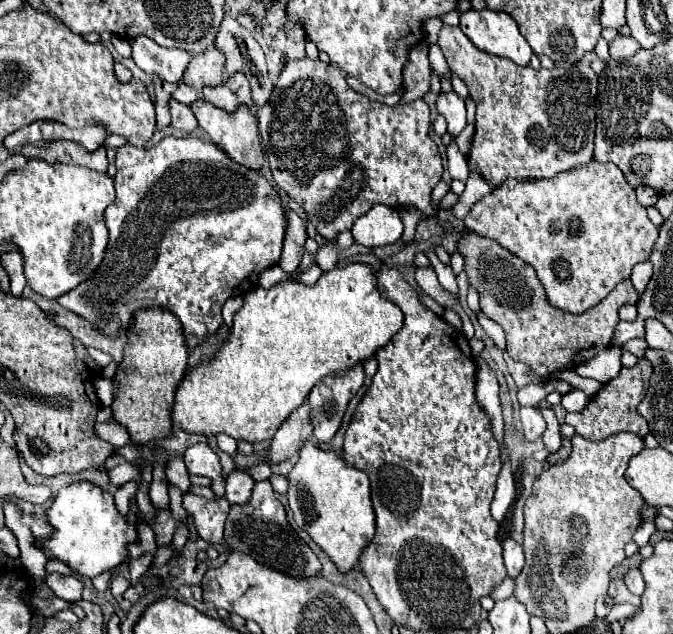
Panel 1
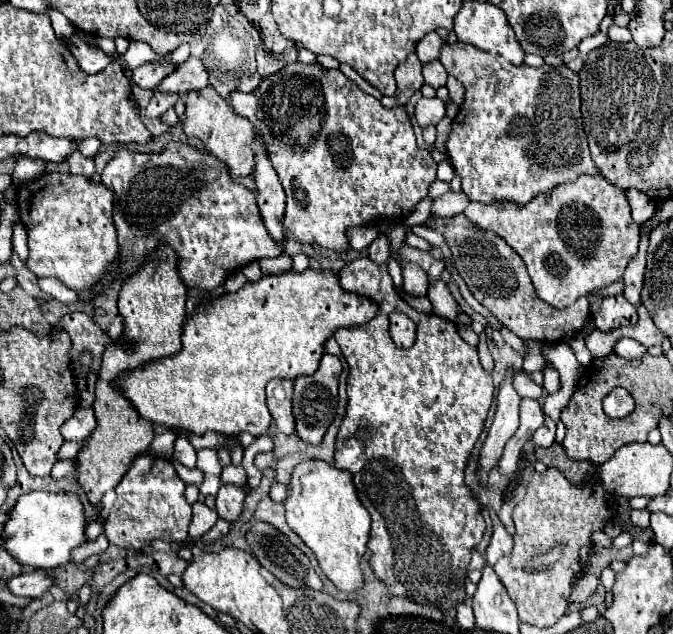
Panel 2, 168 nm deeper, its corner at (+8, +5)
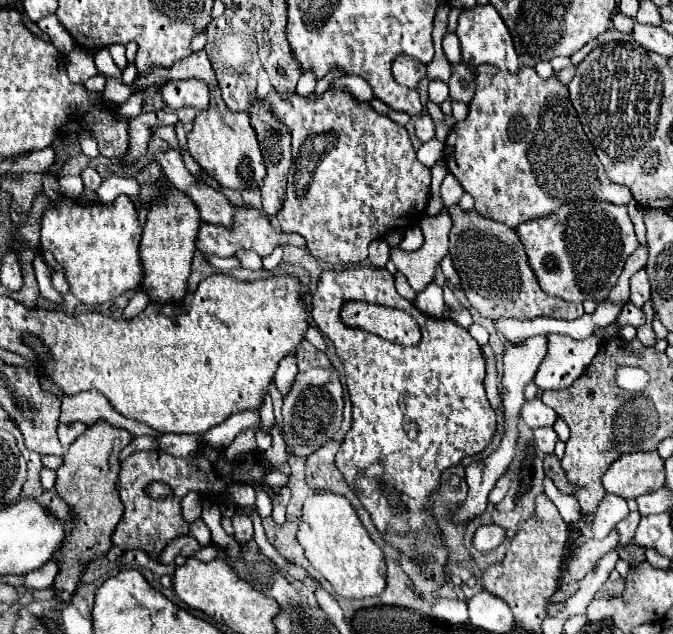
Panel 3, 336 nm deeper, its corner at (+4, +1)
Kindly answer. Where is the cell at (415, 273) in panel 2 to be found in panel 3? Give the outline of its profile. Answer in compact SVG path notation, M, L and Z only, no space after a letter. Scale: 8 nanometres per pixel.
M444 208L438 216L422 216L420 228L424 234L424 244L416 252L404 252L398 246L392 246L392 262L408 278L410 286L416 292L422 292L436 274L442 258L448 254L448 234L452 220Z

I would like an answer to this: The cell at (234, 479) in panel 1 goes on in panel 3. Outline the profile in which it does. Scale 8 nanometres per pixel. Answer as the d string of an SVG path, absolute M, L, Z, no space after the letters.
M234 514L232 518L232 524L234 524L234 538L238 544L242 542L250 542L254 538L254 528L252 528L252 520L244 514Z

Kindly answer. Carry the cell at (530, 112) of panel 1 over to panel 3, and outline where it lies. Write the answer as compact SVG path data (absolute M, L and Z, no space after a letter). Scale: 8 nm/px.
M478 66L476 70L476 96L472 98L470 114L464 122L452 126L446 140L446 164L448 170L462 184L464 192L474 198L474 210L490 220L502 222L510 228L518 224L548 216L562 204L574 204L578 200L606 200L612 204L628 204L632 194L608 180L594 146L586 138L582 124L568 100L566 86L556 76L542 80L534 68L522 66L518 74L500 70L496 66Z

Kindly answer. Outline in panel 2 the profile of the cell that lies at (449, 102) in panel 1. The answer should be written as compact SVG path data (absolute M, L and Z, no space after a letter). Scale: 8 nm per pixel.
M434 96L434 98L420 98L418 104L416 104L416 120L418 124L424 128L428 124L436 126L446 114L446 108L444 108L444 102Z

